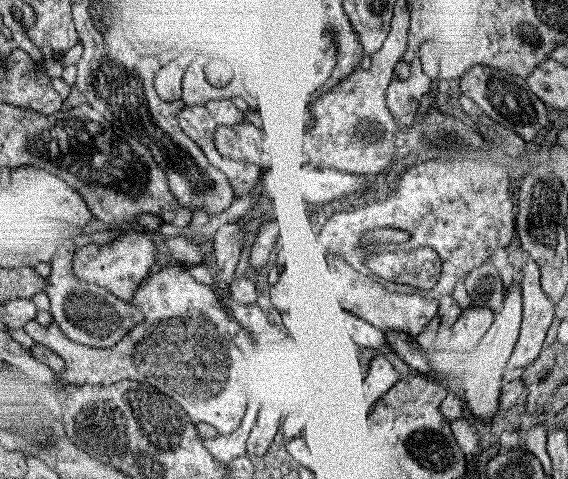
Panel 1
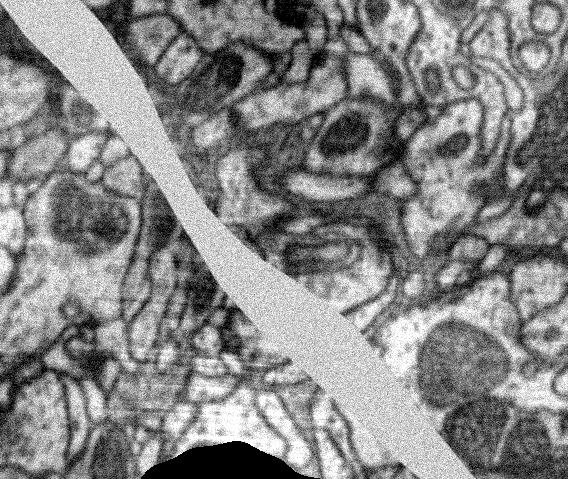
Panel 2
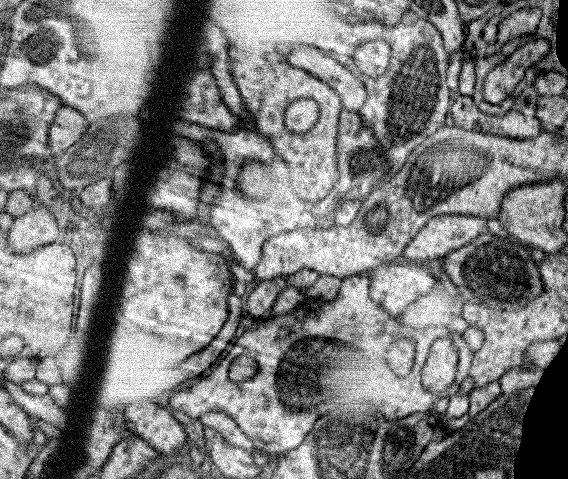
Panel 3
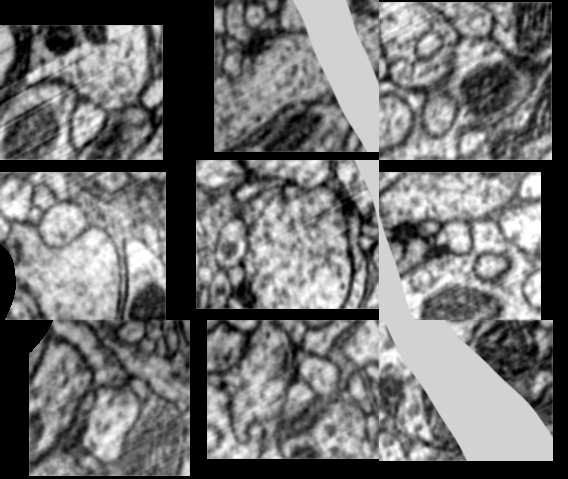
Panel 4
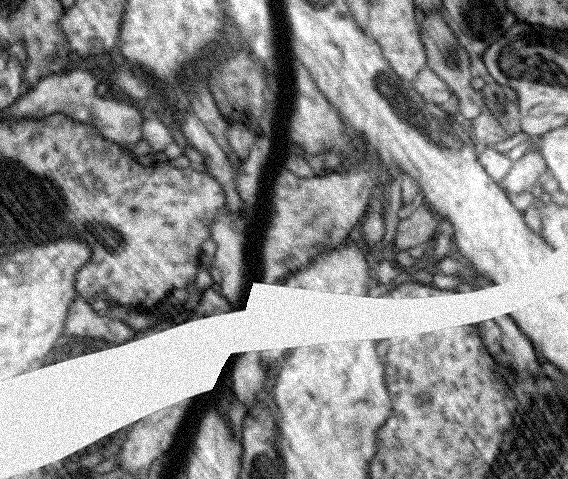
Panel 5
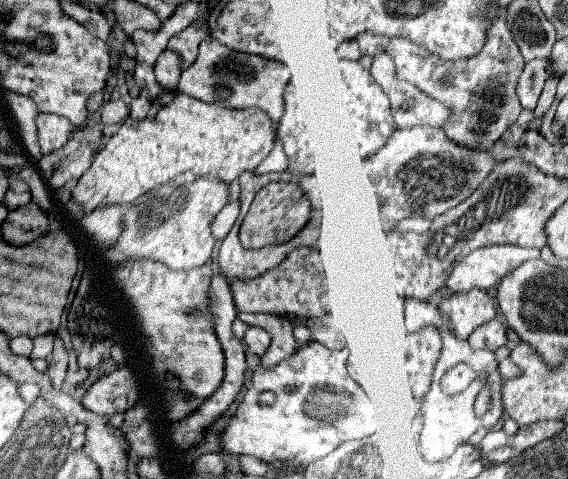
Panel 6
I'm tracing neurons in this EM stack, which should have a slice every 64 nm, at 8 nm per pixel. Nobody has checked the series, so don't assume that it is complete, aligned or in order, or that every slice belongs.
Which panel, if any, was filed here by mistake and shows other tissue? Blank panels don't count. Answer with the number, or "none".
5

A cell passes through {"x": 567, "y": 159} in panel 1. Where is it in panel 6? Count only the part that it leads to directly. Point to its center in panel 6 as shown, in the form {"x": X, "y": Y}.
{"x": 28, "y": 224}

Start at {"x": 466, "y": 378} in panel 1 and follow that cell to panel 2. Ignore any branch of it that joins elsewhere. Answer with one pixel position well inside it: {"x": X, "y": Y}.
{"x": 168, "y": 353}

